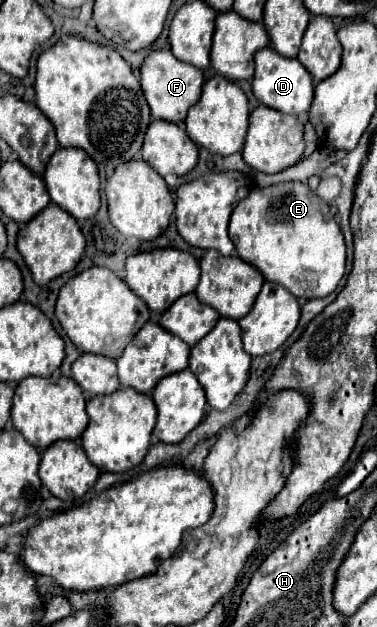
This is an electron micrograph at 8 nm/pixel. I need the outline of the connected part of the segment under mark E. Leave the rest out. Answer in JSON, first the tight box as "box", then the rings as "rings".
{"box":[230,182,344,298],"rings":[[[304,182],[252,188],[230,216],[230,238],[244,262],[256,266],[266,280],[288,288],[296,298],[324,298],[338,288],[344,276],[342,230],[326,204]]]}

